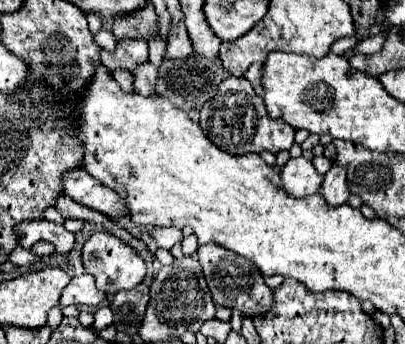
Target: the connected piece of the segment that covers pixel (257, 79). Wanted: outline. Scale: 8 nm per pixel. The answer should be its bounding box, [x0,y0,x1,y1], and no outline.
[243,64,263,96]

